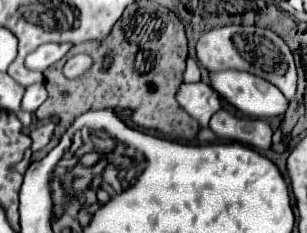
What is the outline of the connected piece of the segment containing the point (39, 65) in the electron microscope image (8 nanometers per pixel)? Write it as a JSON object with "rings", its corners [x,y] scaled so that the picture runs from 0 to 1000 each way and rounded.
{"rings":[[[153,185],[153,193],[134,193],[127,210],[114,210],[107,227],[94,227],[81,245],[81,288],[107,296],[107,305],[147,305],[153,288],[166,288],[173,270],[205,253],[225,227],[231,202],[238,202],[238,185]]]}

